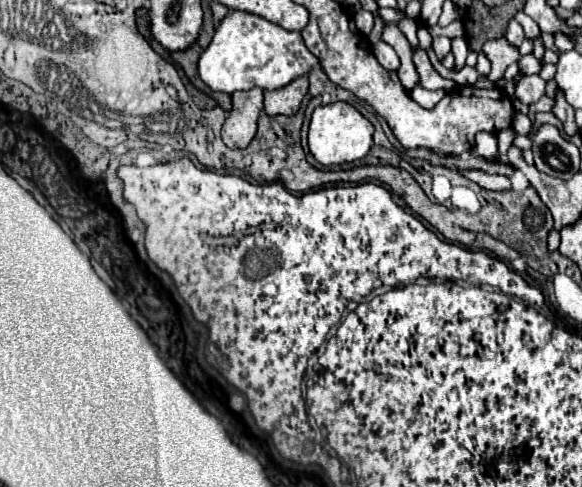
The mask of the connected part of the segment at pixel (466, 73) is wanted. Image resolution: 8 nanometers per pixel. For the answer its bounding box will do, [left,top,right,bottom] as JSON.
[427,48,476,87]

